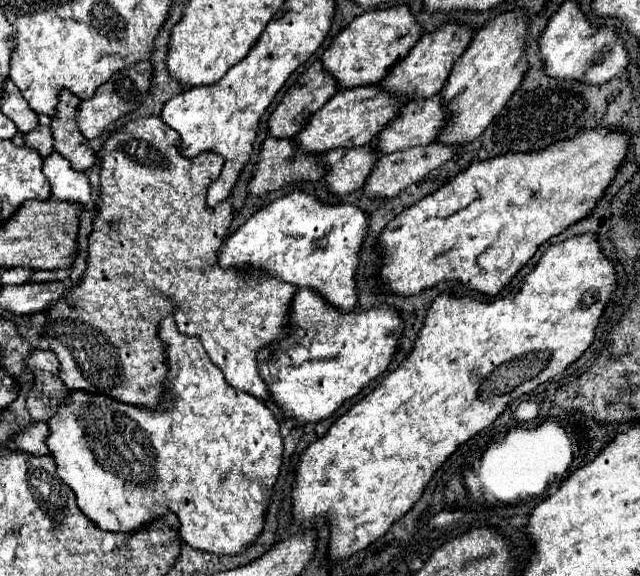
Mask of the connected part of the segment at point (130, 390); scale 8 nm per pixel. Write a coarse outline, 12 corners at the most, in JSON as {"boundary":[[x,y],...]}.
{"boundary":[[107,130],[85,272],[45,310],[61,380],[157,406],[157,322],[271,400],[297,290],[217,266],[223,158]]}

